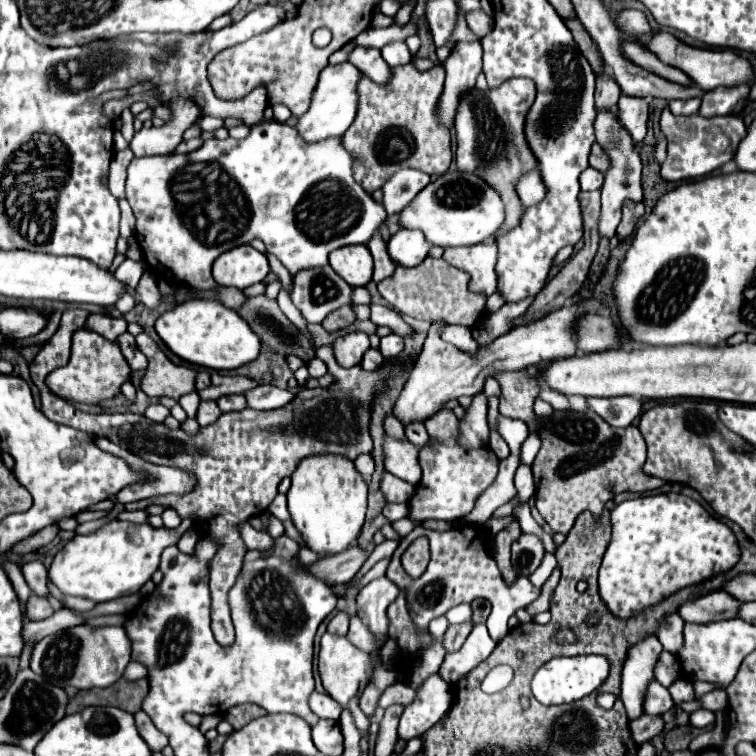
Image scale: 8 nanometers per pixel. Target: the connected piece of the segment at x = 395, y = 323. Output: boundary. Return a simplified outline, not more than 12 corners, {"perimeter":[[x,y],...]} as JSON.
{"perimeter":[[372,304],[370,320],[408,338],[414,330],[396,310]]}

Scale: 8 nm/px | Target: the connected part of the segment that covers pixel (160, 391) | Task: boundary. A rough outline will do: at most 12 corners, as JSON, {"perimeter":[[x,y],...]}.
{"perimeter":[[136,336],[148,358],[140,388],[178,400],[194,392],[196,372],[172,364],[148,338]]}

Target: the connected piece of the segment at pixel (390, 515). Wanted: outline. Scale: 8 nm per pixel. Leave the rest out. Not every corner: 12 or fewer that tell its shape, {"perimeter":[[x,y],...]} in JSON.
{"perimeter":[[386,504],[384,516],[394,522],[408,516],[408,504]]}

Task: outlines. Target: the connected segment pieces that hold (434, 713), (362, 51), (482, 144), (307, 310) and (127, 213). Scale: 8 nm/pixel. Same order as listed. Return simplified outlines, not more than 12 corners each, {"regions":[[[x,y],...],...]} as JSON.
{"regions":[[[430,676],[404,708],[400,738],[430,730],[450,708],[452,688]],[[358,46],[350,62],[372,82],[384,86],[392,68],[378,48]],[[532,80],[478,88],[458,106],[456,168],[500,194],[520,224],[516,180],[538,168],[524,120]],[[330,266],[294,276],[290,298],[310,324],[352,304]],[[120,200],[120,234],[134,236],[134,214],[128,200]]]}

